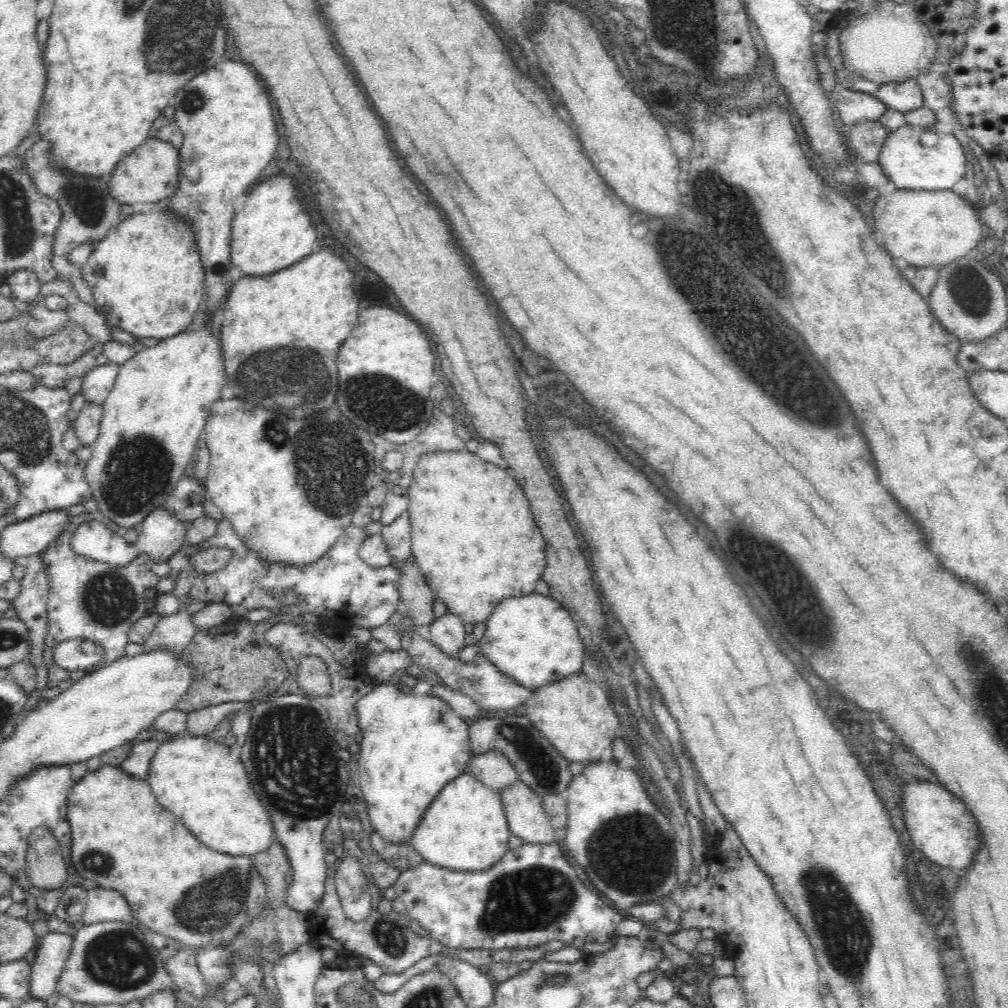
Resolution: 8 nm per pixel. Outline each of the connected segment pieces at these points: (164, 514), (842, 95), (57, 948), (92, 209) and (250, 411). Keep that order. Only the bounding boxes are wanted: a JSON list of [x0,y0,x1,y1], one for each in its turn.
[[132,507,187,562],[834,88,887,129],[31,932,73,1002],[23,139,121,255],[204,397,383,567]]

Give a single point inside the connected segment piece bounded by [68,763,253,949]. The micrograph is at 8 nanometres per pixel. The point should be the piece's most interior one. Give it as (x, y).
(123, 840)

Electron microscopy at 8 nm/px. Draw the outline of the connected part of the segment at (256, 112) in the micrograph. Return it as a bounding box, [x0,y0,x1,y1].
[164,62,278,316]

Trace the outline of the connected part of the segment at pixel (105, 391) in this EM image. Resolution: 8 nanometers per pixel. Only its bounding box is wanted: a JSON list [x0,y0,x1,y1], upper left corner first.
[81,362,120,405]

